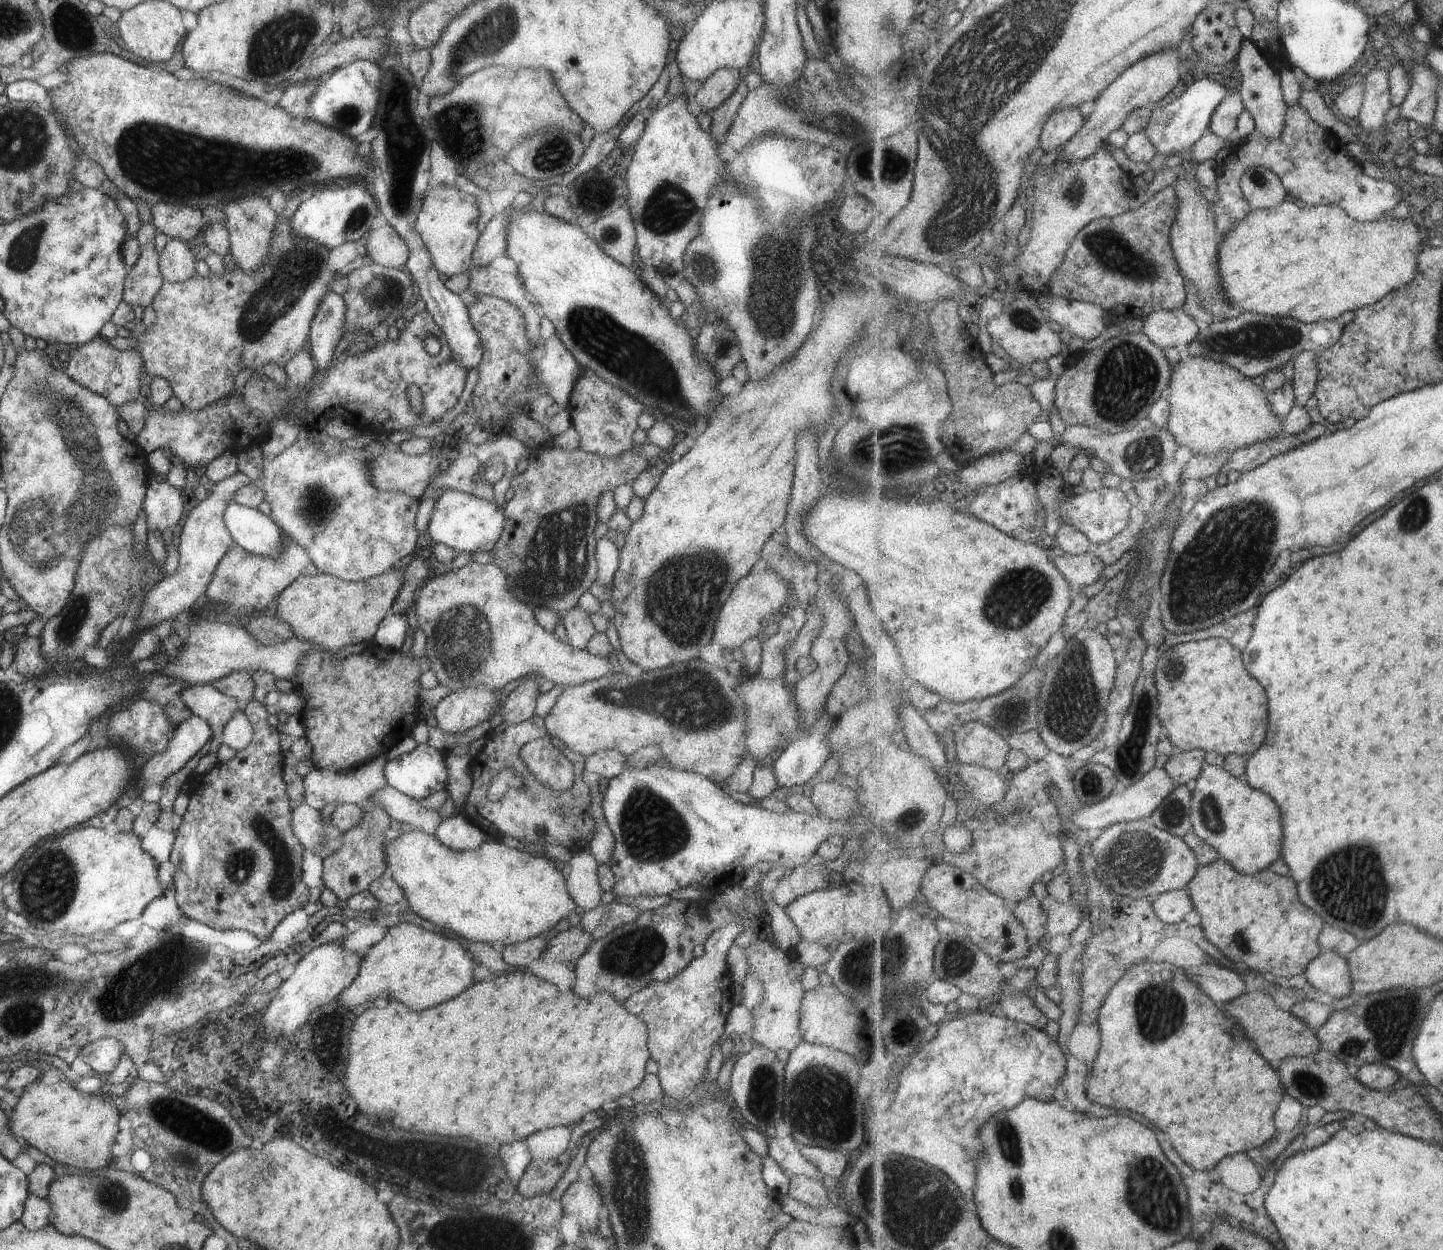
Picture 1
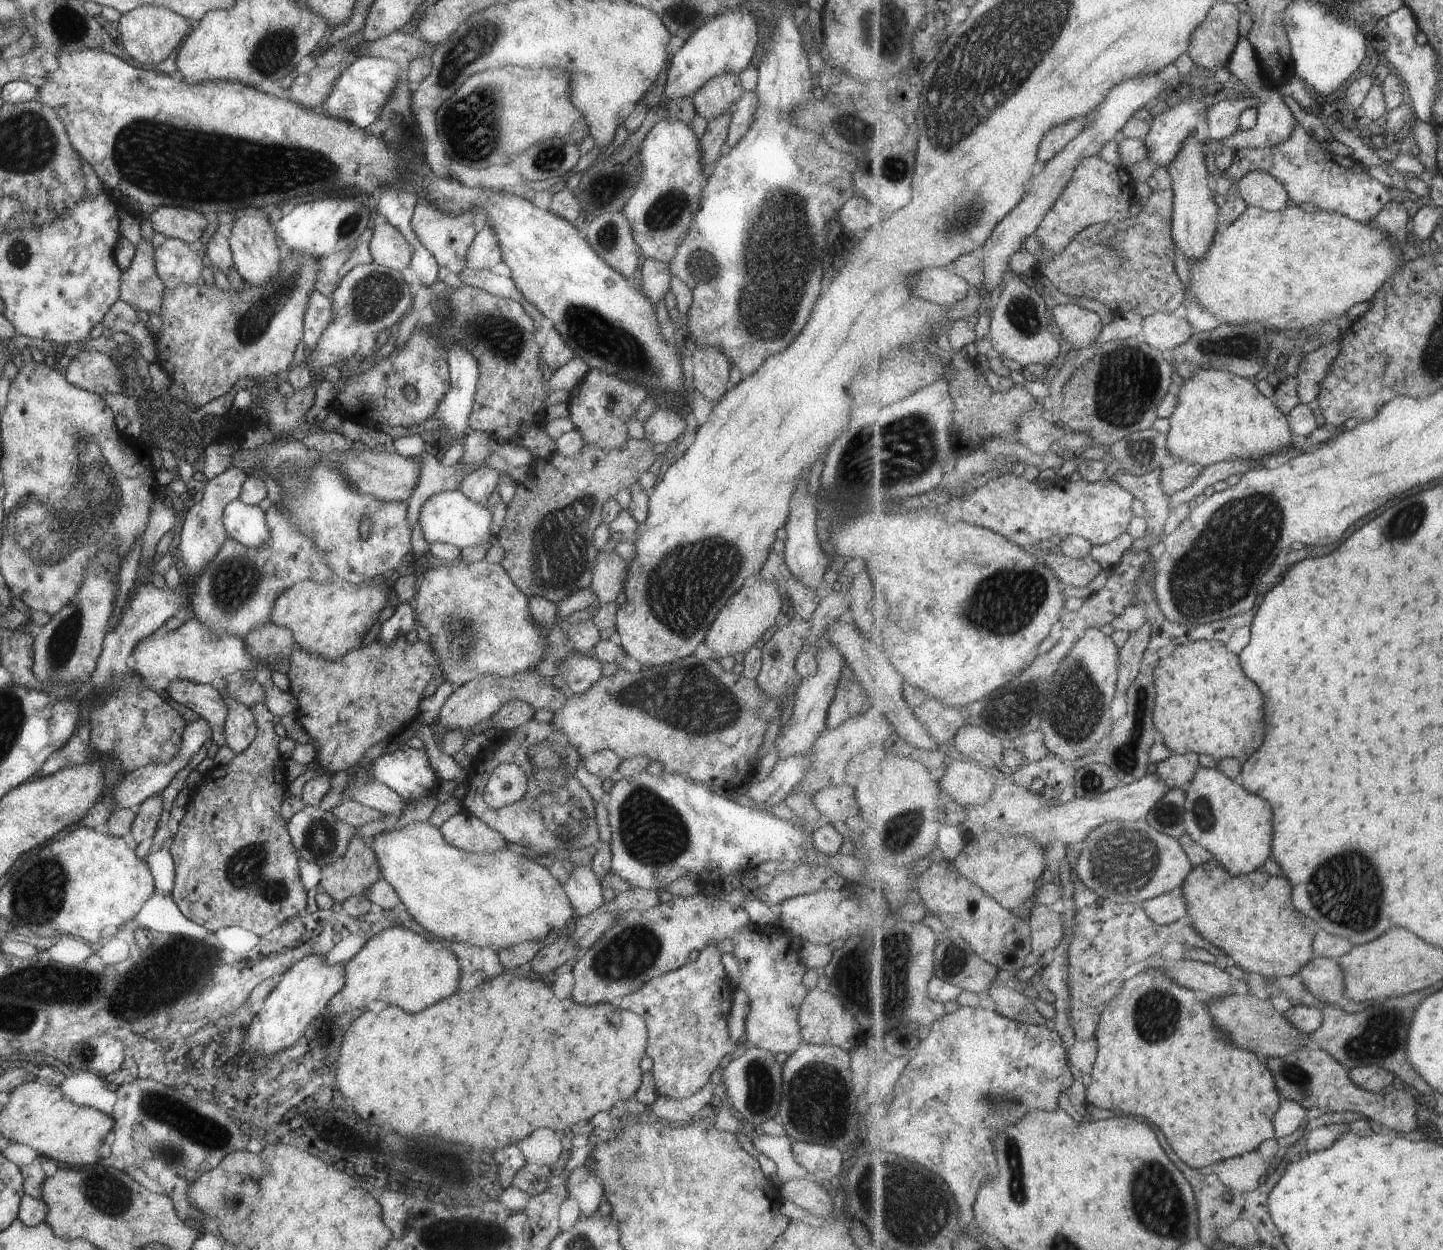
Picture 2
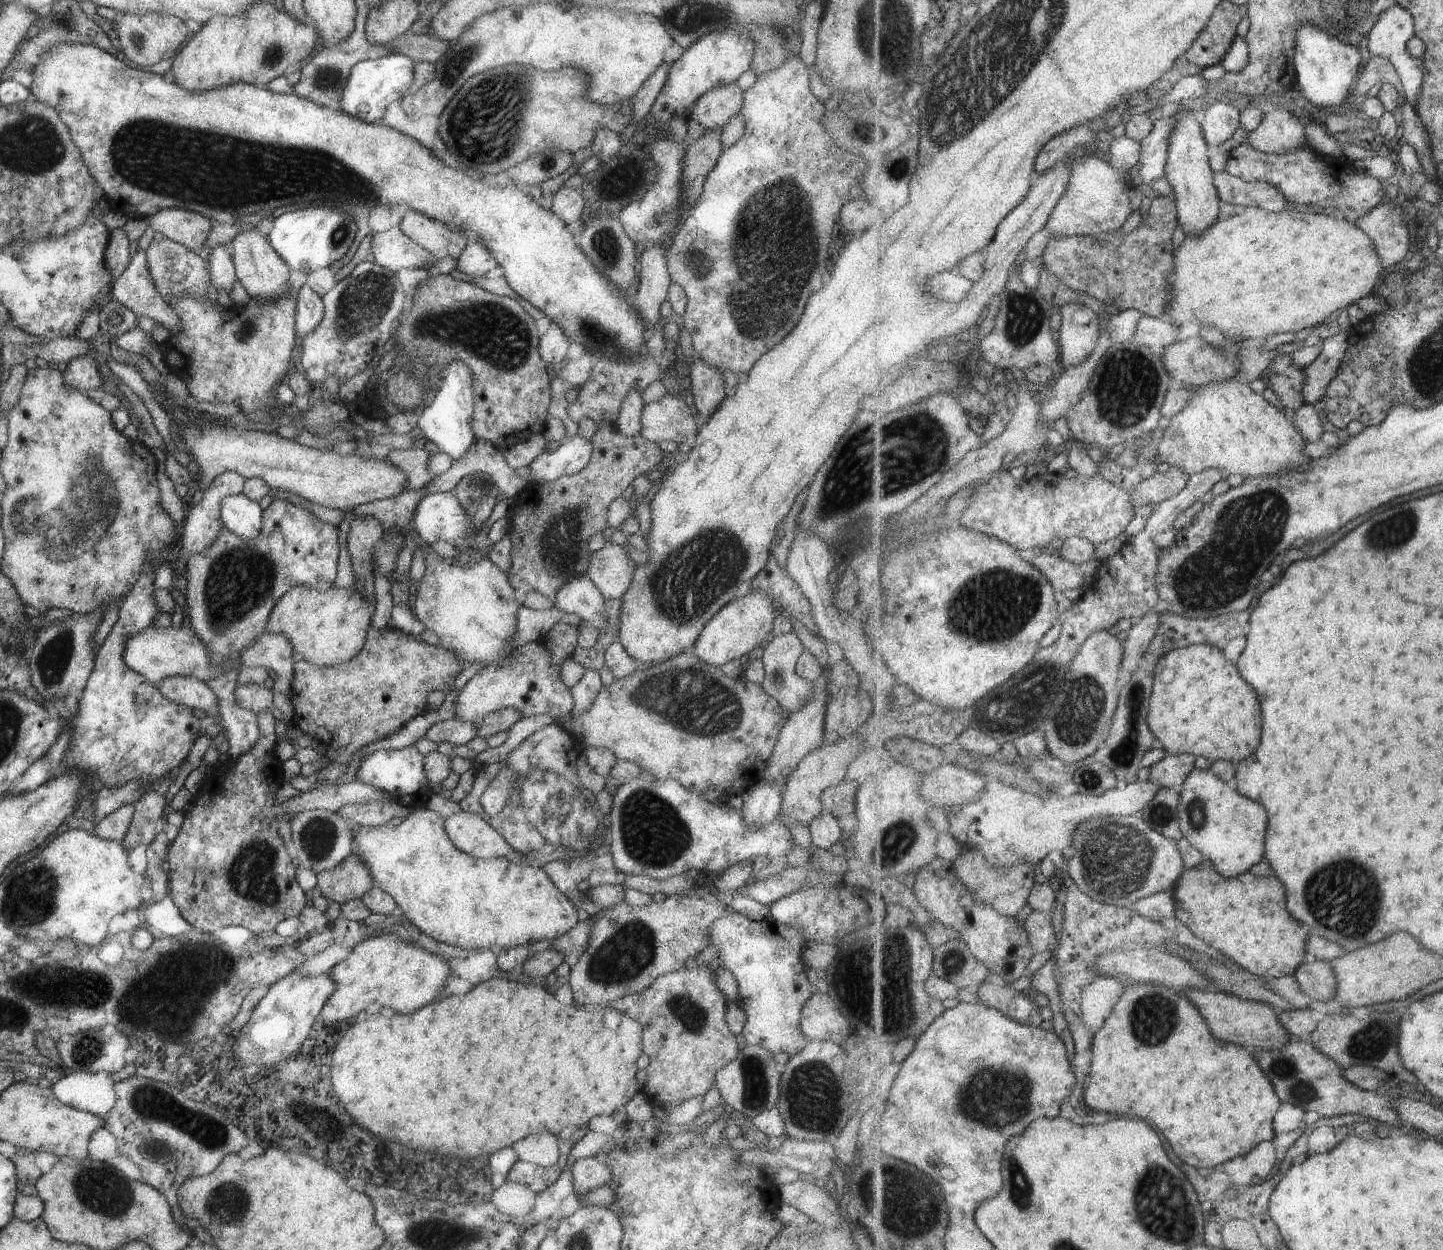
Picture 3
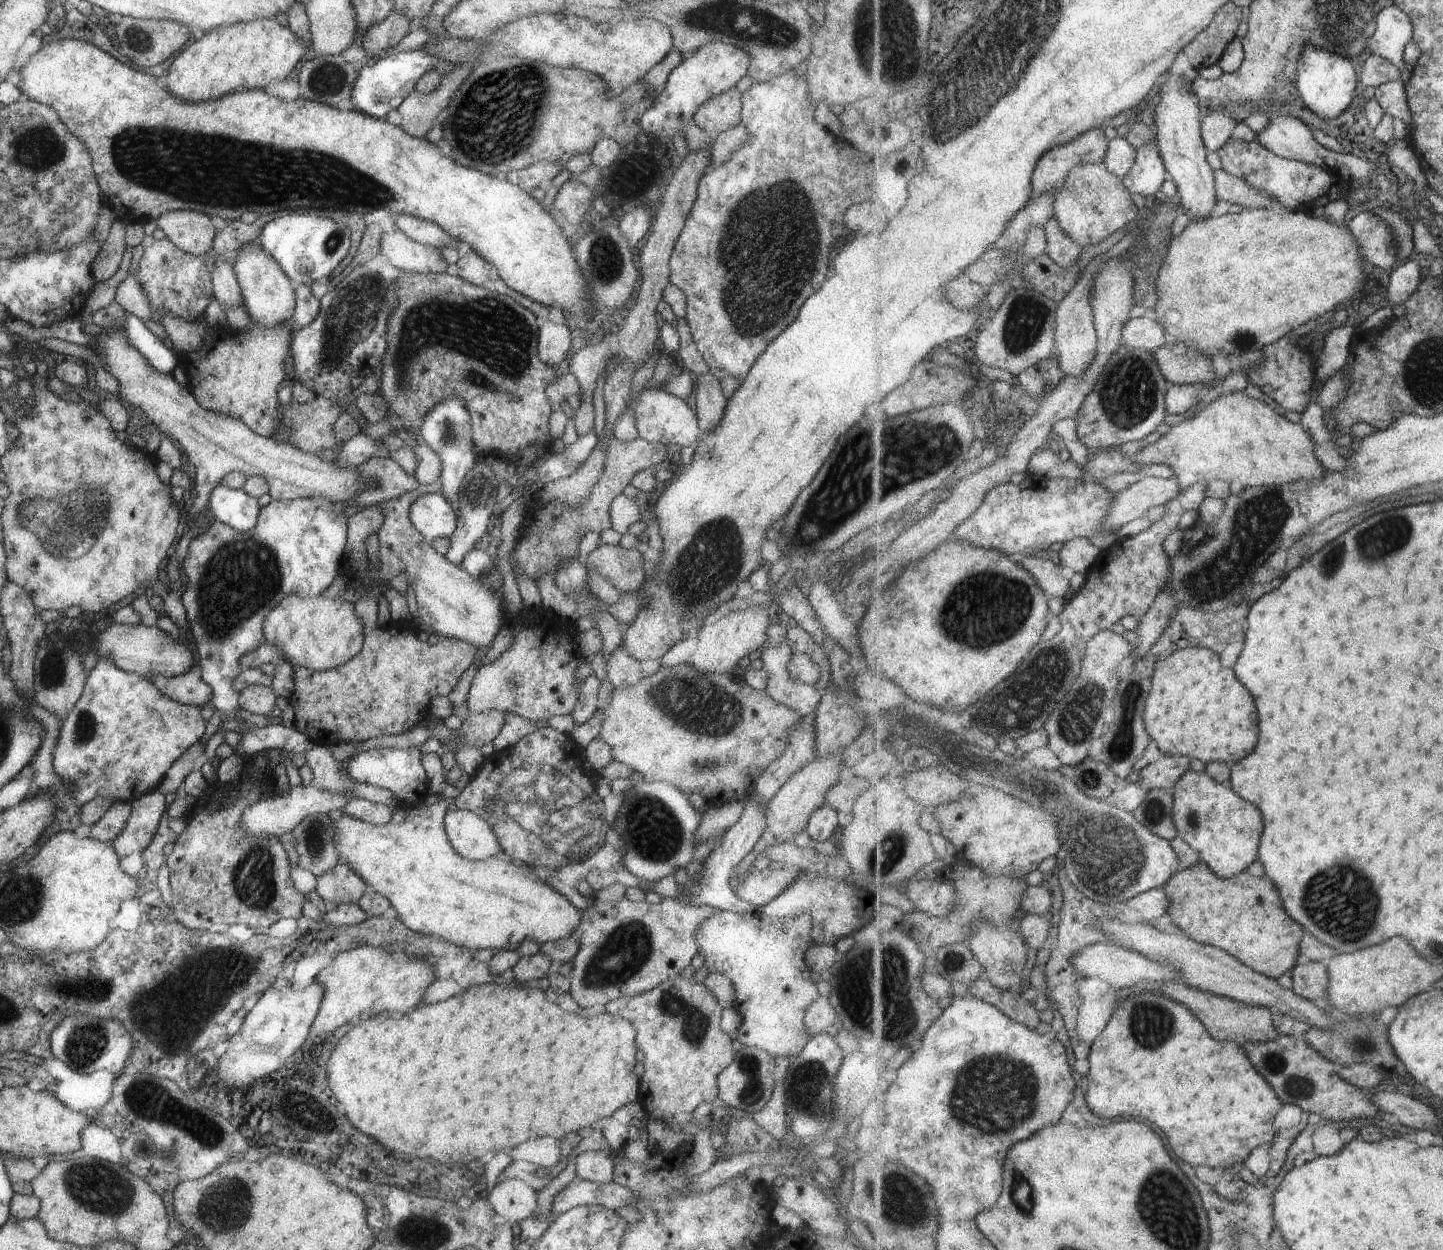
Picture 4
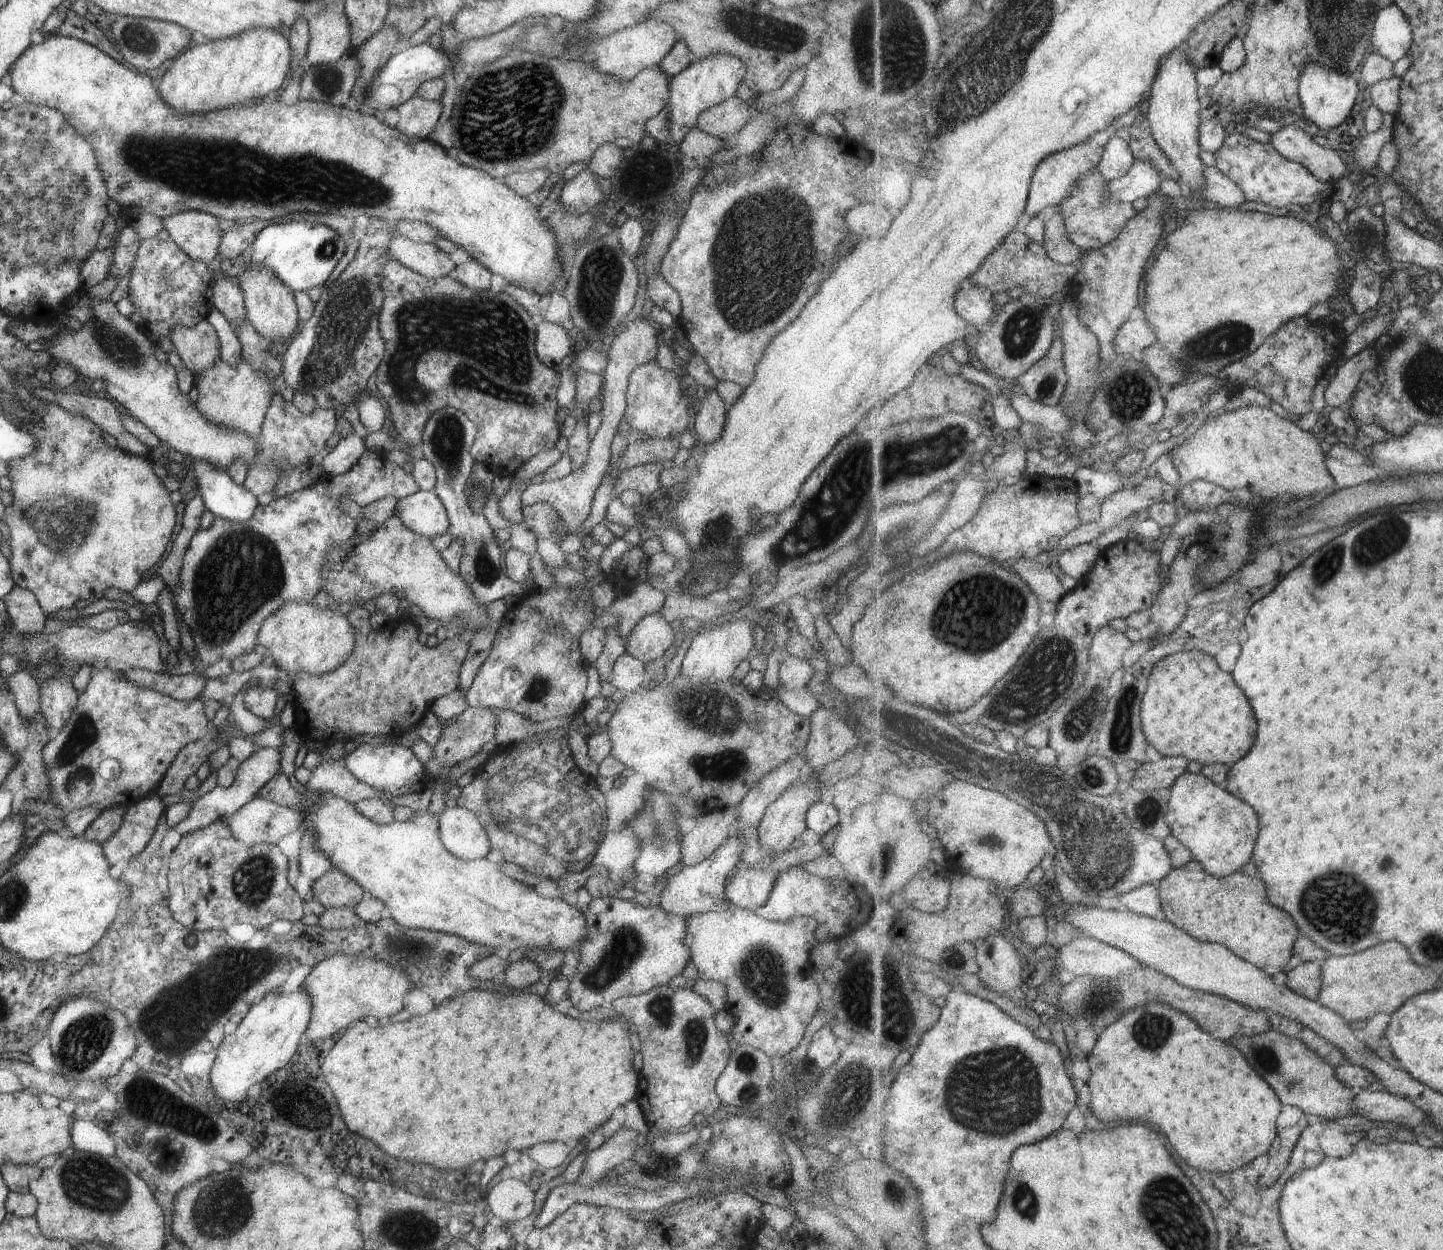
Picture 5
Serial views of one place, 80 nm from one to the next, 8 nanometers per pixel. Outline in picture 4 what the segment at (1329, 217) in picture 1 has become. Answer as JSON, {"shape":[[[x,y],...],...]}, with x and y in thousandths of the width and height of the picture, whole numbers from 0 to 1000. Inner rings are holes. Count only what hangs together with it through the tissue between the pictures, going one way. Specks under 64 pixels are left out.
{"shape":[[[861,166],[857,171],[850,170],[842,174],[839,173],[834,175],[825,175],[821,183],[816,188],[813,189],[811,194],[810,202],[805,210],[801,224],[802,241],[798,252],[806,262],[807,267],[816,270],[816,275],[820,274],[821,277],[830,279],[836,286],[846,282],[852,288],[854,288],[864,281],[874,281],[877,276],[880,276],[888,271],[889,269],[893,268],[895,264],[897,264],[899,261],[907,258],[909,254],[914,253],[915,257],[920,256],[921,252],[927,247],[931,242],[945,234],[944,230],[947,225],[946,220],[950,214],[951,212],[947,210],[942,204],[941,195],[934,181],[932,181],[930,178],[925,178],[922,176],[915,176],[905,168]]]}

